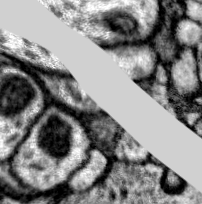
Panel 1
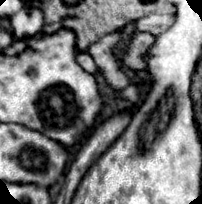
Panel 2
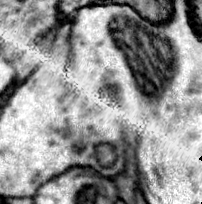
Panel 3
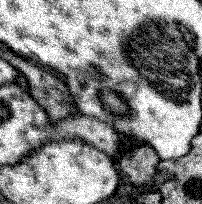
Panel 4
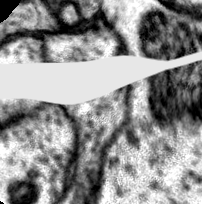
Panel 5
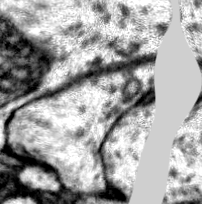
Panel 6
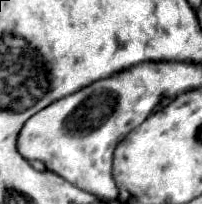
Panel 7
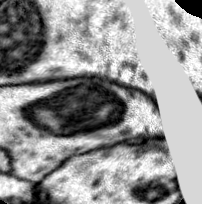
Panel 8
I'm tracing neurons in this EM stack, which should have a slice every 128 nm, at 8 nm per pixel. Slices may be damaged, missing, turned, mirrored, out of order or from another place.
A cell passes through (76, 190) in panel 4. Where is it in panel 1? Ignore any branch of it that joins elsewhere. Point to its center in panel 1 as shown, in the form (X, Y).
(57, 144)

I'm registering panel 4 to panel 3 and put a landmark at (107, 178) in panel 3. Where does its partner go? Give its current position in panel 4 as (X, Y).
(28, 90)

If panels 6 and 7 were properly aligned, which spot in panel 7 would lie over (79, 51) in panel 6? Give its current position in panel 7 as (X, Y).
(90, 53)

